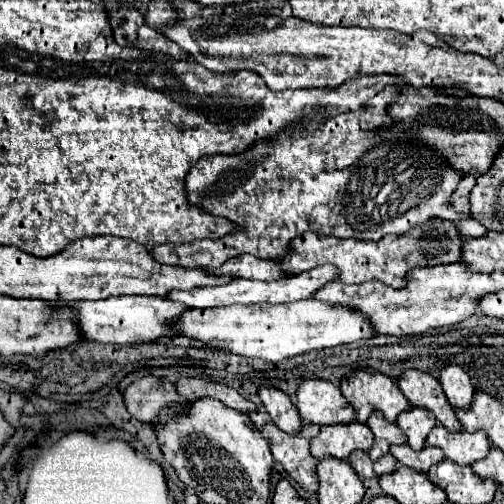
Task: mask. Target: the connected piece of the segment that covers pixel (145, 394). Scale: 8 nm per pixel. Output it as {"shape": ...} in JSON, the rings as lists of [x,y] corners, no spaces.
{"shape":[[[143,375],[141,379],[135,379],[123,391],[123,403],[127,411],[131,413],[131,417],[135,417],[141,423],[157,421],[159,411],[173,401],[187,405],[185,397],[181,397],[173,389],[165,389],[161,379],[153,375]]]}

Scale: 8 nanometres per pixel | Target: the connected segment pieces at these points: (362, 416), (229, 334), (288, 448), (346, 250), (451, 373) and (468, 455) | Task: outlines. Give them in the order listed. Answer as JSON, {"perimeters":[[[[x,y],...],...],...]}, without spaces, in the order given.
{"perimeters":[[[[373,367],[357,369],[351,377],[343,379],[341,393],[355,409],[359,423],[365,423],[371,411],[381,411],[385,419],[395,421],[401,411],[411,409],[397,383]]],[[[315,299],[293,301],[289,305],[229,305],[221,309],[187,309],[173,321],[173,329],[179,335],[201,341],[211,349],[229,351],[243,357],[259,357],[273,363],[313,349],[355,343],[375,335],[369,321],[359,311]]],[[[267,423],[261,427],[261,435],[271,441],[271,453],[275,461],[279,461],[285,471],[295,479],[295,483],[311,493],[319,487],[319,477],[315,473],[315,465],[319,463],[311,451],[309,441],[319,433],[317,425],[303,423],[301,431],[295,435],[283,433],[275,423]]],[[[425,221],[405,235],[387,235],[381,241],[361,241],[361,239],[337,239],[337,237],[323,237],[317,233],[307,233],[305,239],[295,239],[291,243],[289,253],[279,259],[281,271],[285,273],[303,273],[317,265],[337,265],[341,269],[341,283],[365,283],[365,281],[381,281],[395,289],[405,285],[403,277],[413,267],[433,267],[441,263],[455,263],[461,257],[461,235],[455,229],[453,221]]],[[[459,365],[443,367],[439,375],[439,383],[447,395],[447,401],[453,407],[467,407],[473,399],[473,385],[467,373]]],[[[435,425],[431,433],[427,435],[425,445],[441,447],[445,457],[459,463],[459,465],[471,465],[477,459],[483,459],[489,453],[489,439],[485,433],[465,433],[465,431],[449,431],[443,425]]]]}

